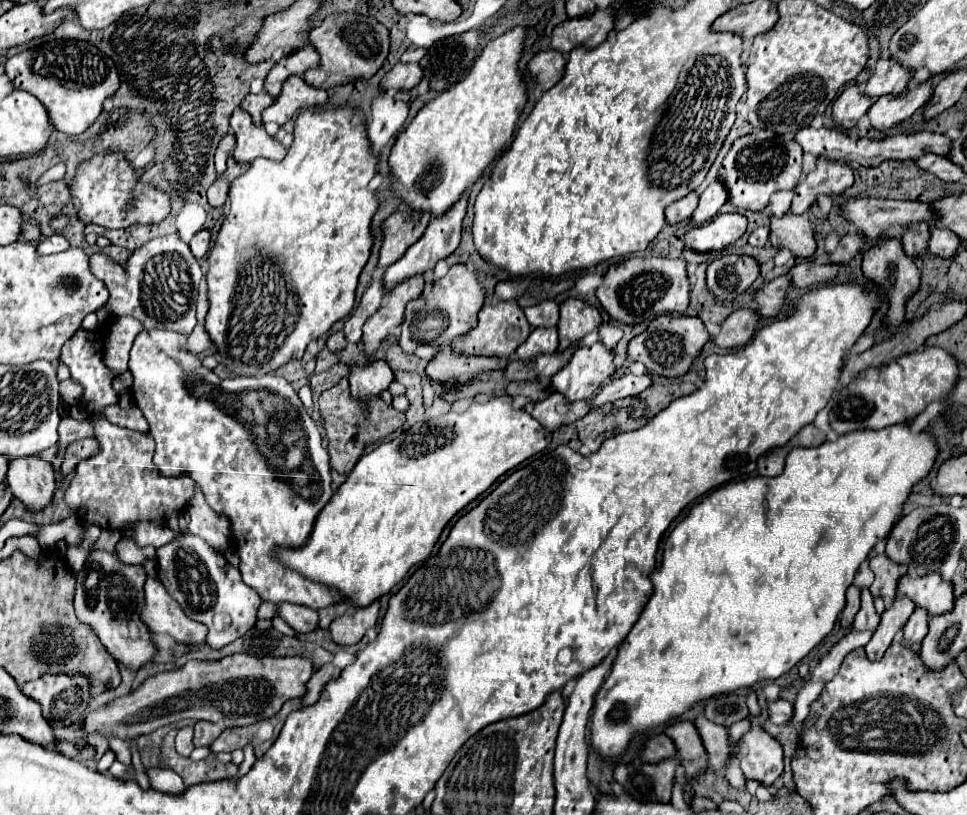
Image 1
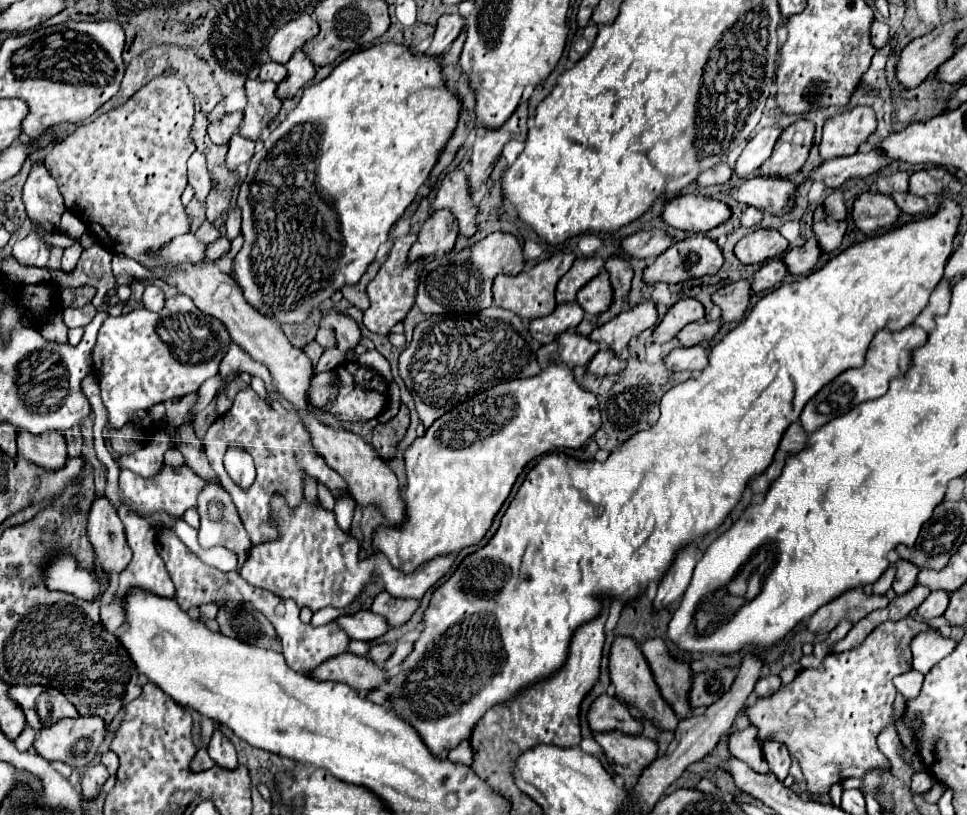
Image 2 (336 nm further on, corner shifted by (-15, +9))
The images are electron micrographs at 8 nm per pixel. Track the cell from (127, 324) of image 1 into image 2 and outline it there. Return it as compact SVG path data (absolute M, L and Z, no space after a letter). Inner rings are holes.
M146 284L144 286L144 306L152 312L158 312L160 308L164 308L164 292L154 284Z

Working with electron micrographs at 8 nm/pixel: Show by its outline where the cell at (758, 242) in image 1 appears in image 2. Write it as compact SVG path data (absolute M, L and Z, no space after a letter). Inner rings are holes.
M746 208L746 212L742 214L740 222L742 222L742 226L750 228L750 226L756 226L760 220L762 220L762 212L758 208Z

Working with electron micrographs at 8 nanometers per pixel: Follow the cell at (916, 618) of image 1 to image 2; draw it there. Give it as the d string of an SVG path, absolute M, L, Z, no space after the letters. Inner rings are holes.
M942 590L932 592L920 606L918 606L918 616L924 620L932 620L936 616L942 616L944 610L948 608L948 594L944 594Z

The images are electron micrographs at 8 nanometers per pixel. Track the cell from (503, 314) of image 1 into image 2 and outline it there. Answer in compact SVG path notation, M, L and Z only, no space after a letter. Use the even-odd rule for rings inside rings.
M560 252L560 254L554 254L552 258L542 260L534 268L520 272L516 276L498 274L494 288L492 288L494 290L494 304L500 308L506 308L506 310L512 310L514 314L518 314L524 320L534 320L534 318L550 314L556 308L556 300L554 300L556 284L568 272L568 268L574 264L574 260L576 260L576 256L572 252L568 252L568 254Z

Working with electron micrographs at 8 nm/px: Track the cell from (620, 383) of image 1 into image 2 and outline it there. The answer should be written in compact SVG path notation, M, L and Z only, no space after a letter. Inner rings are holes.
M704 344L692 348L676 348L664 360L670 370L704 370L708 366L708 350Z

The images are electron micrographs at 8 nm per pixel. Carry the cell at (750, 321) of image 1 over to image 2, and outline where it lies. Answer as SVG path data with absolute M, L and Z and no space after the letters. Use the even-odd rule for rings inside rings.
M700 320L700 322L694 322L694 324L688 324L684 326L680 332L678 332L678 340L680 340L680 346L696 346L700 342L706 342L706 340L712 340L714 334L718 332L720 328L720 320L716 322L708 322L708 320Z

